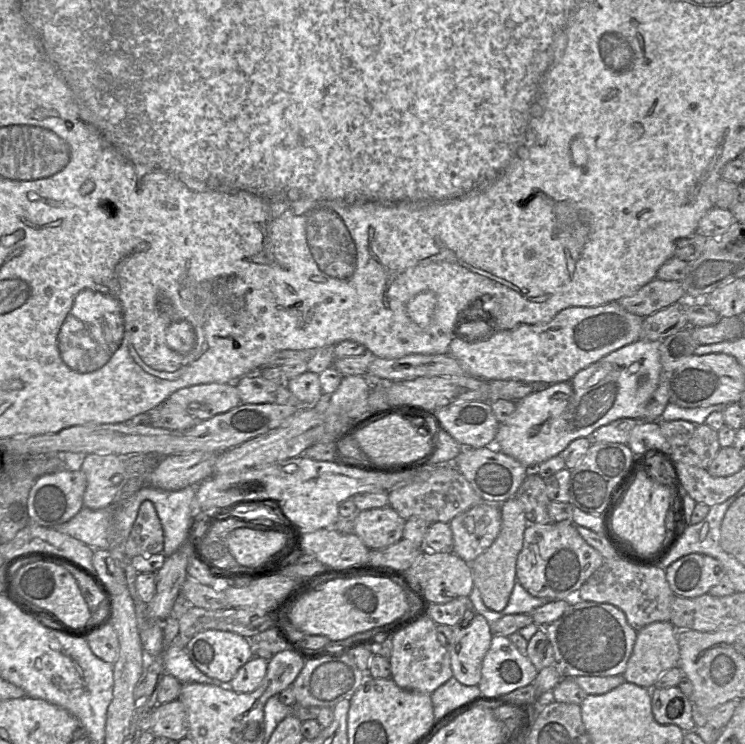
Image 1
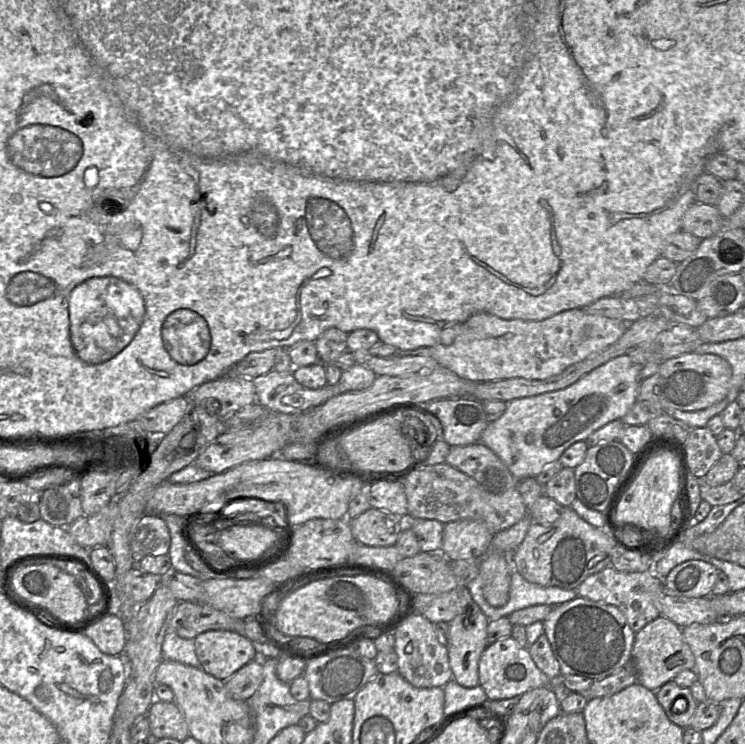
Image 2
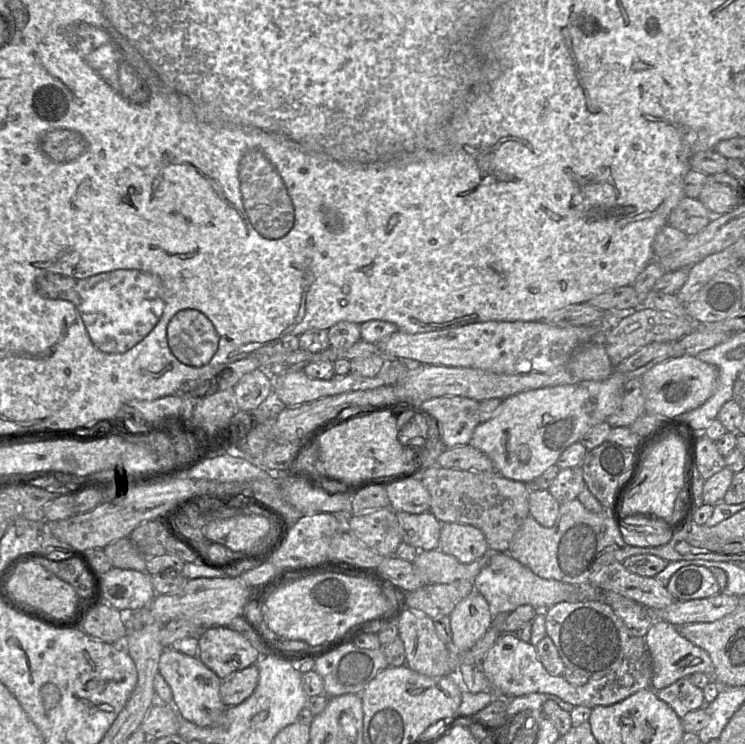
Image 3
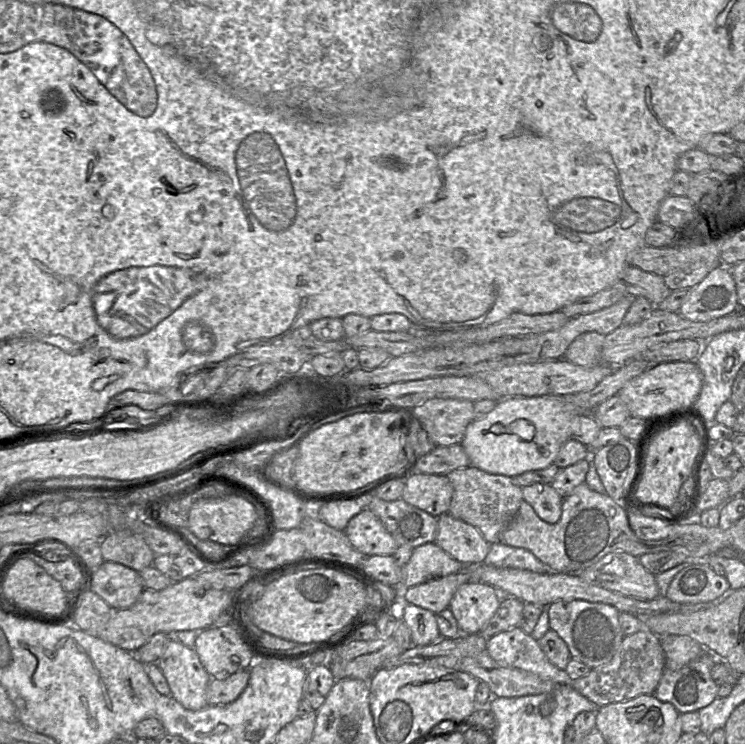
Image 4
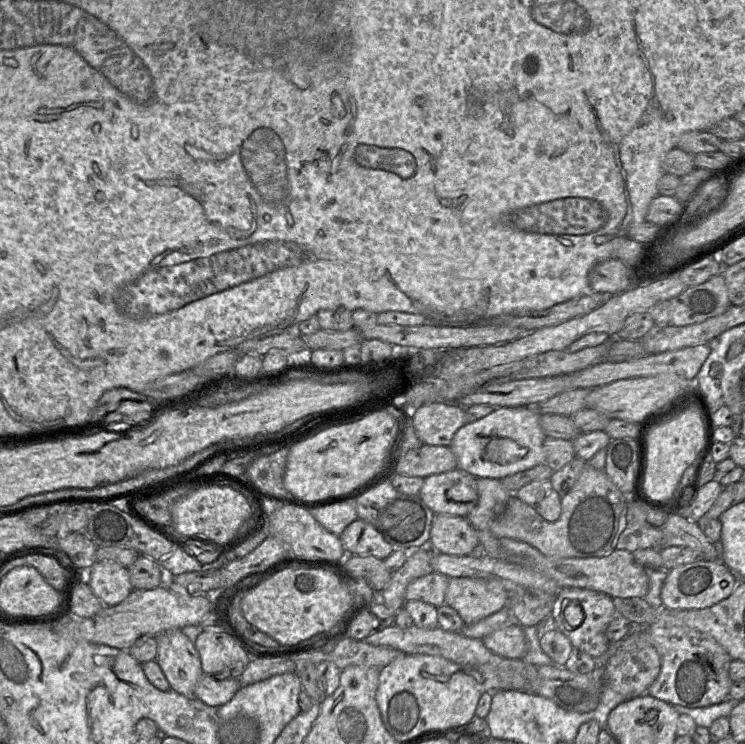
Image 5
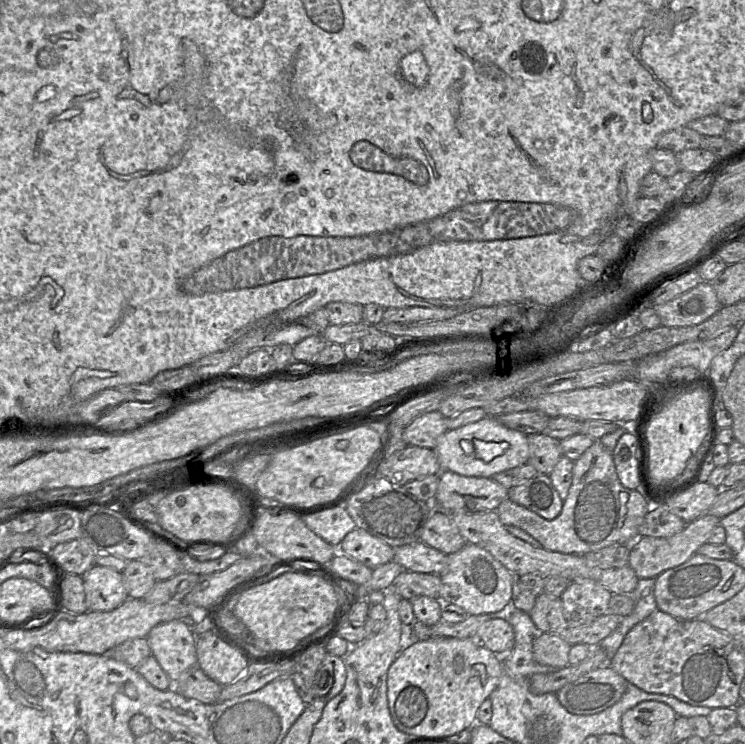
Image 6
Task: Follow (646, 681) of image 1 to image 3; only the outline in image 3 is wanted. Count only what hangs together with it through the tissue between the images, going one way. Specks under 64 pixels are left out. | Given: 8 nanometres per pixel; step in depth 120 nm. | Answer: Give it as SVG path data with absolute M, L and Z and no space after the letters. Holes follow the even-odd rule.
M655 620L649 627L644 639L652 659L650 688L654 691L666 688L677 680L698 672L704 673L714 680L714 666L706 651L688 641L671 623Z

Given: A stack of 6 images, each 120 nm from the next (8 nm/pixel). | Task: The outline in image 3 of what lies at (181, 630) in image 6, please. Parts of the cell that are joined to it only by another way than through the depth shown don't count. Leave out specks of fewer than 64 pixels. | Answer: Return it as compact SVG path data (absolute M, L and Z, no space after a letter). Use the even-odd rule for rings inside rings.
M166 648L160 657L159 673L172 691L173 706L186 720L200 727L214 727L222 723L222 714L227 708L220 697L222 680L198 657L191 657L172 648Z

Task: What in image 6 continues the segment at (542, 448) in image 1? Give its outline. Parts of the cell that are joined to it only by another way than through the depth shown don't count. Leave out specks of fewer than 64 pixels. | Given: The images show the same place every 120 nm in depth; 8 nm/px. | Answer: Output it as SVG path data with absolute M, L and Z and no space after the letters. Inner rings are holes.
M491 416L446 431L434 451L442 470L467 477L492 478L495 474L526 464L529 459L528 436L505 427Z

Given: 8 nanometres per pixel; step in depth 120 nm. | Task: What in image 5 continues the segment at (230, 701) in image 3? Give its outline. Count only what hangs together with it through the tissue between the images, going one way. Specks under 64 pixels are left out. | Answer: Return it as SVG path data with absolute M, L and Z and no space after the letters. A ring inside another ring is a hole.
M203 674L194 689L194 697L209 706L220 706L229 702L241 688L239 678L217 678Z

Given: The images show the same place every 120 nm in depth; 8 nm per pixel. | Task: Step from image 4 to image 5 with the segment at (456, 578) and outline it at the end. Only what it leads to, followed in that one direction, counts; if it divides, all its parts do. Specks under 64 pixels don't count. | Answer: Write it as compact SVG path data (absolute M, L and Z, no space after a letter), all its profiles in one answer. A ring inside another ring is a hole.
M434 572L413 580L406 588L405 601L422 601L441 607L445 604L449 577Z

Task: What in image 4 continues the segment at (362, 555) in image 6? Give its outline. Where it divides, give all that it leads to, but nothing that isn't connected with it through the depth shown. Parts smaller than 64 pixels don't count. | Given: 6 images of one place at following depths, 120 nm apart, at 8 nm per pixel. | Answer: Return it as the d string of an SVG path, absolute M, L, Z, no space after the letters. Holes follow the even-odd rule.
M364 504L362 510L348 522L344 533L364 556L392 556L398 547L381 520Z

